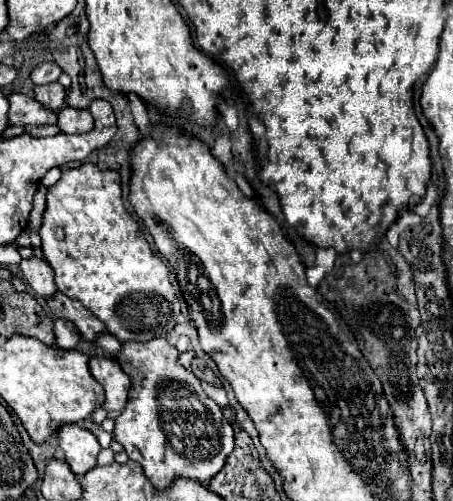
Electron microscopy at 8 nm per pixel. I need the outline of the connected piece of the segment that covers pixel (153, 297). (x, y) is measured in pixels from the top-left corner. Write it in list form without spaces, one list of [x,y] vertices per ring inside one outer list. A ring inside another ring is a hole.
[[[83,163],[75,169],[65,169],[61,179],[47,191],[47,209],[43,213],[43,225],[39,231],[43,239],[43,253],[47,263],[55,271],[55,283],[59,291],[71,299],[77,299],[99,321],[107,325],[107,331],[121,343],[125,341],[149,341],[167,335],[181,313],[179,297],[169,279],[169,267],[159,259],[147,239],[139,235],[139,223],[127,213],[121,201],[121,177],[113,169],[99,169],[93,163]]]

